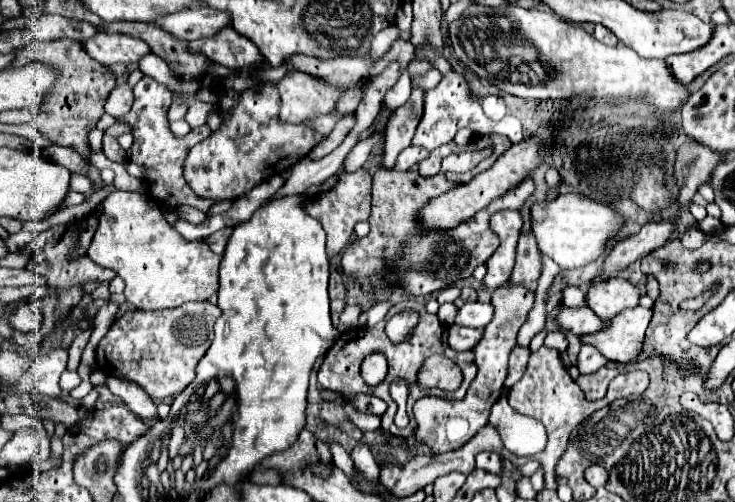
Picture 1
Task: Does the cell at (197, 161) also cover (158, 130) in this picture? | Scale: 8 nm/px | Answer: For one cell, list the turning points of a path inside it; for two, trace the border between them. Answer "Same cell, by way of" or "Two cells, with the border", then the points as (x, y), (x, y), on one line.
Two cells, with the border (211, 132), (209, 138), (202, 140), (202, 142), (196, 144), (190, 150), (184, 164), (184, 176), (188, 186), (192, 188), (196, 196), (215, 202)

